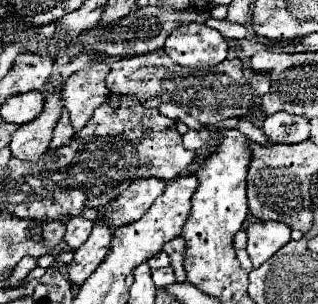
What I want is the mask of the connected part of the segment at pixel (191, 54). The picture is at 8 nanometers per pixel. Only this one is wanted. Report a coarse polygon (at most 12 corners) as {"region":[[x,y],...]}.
{"region":[[181,25],[165,53],[183,67],[219,65],[227,43],[207,25]]}

